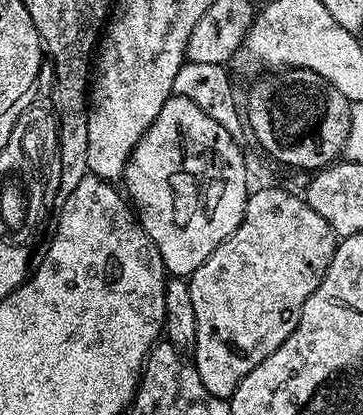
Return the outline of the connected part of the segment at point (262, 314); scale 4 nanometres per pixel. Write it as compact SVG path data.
M265 186L250 193L239 228L235 228L235 232L231 232L231 236L227 236L227 240L223 240L223 244L219 244L205 263L187 278L197 325L191 361L207 392L229 399L243 376L267 360L267 356L271 356L271 352L275 352L279 344L295 332L303 304L307 304L307 296L319 288L335 256L338 241L339 235L329 227L327 220L323 220L323 216L319 216L319 212L315 212L315 208L305 203L300 193L292 194L277 186Z

